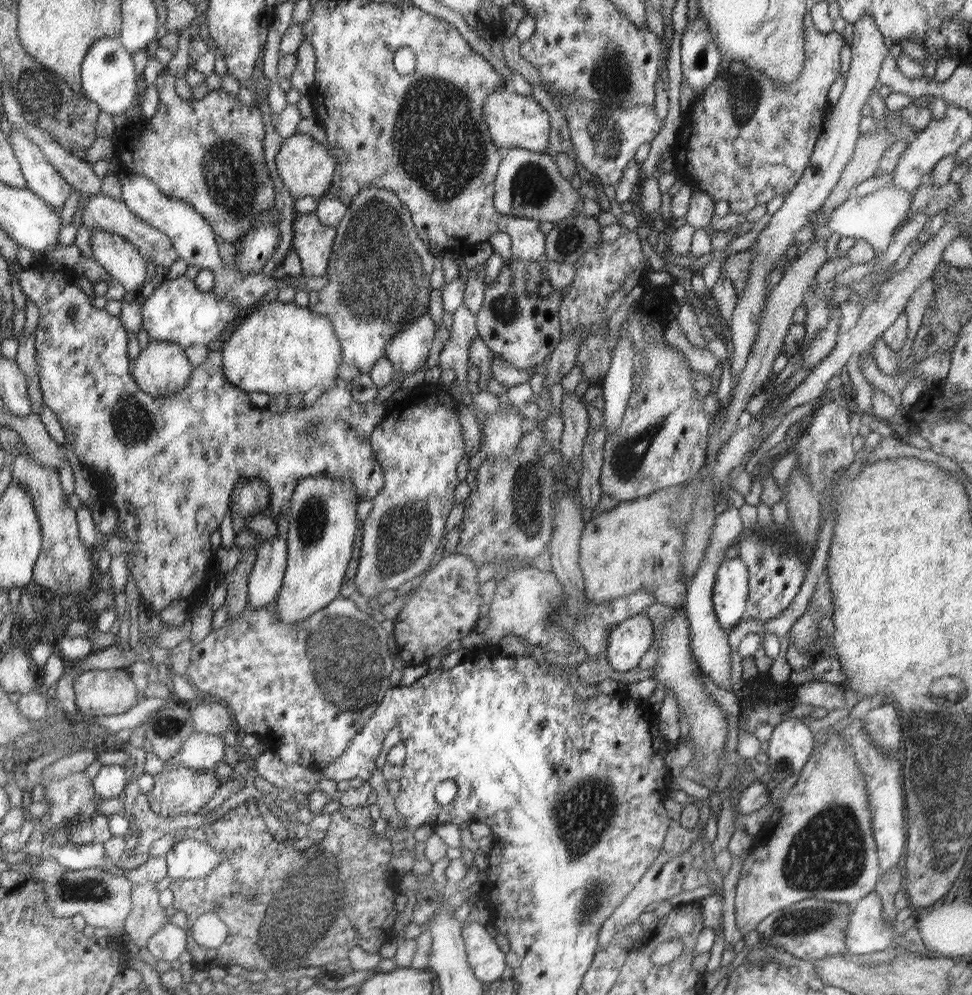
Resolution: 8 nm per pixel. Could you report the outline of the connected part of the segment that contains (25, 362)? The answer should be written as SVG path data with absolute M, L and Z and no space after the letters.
M34 334L26 336L26 338L23 336L22 343L19 344L15 361L20 370L26 375L26 389L30 397L32 413L40 415L44 406L39 387L39 366L36 362L37 352L34 344Z

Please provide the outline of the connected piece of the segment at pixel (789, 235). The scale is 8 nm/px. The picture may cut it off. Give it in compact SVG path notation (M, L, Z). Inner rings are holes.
M863 14L853 26L853 38L849 43L852 49L852 65L846 76L846 88L836 105L829 107L828 120L823 123L820 137L815 142L808 166L804 169L800 180L792 191L785 196L786 200L772 216L766 227L759 233L756 242L749 248L753 252L753 264L749 267L747 285L738 297L732 313L730 332L732 333L732 356L730 358L732 385L738 384L738 378L744 370L753 342L756 339L760 318L762 296L768 283L769 273L774 270L775 262L786 258L788 246L796 244L794 235L806 226L809 216L826 202L826 198L833 193L833 189L840 180L841 172L852 158L856 141L859 138L862 109L868 103L869 97L875 91L879 80L880 69L884 59L889 54L888 46L884 43L884 35L877 29L877 24L871 16Z

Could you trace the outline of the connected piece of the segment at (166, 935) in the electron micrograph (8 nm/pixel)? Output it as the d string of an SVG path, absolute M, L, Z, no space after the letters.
M169 921L160 932L149 939L145 947L157 960L174 962L187 950L187 931Z

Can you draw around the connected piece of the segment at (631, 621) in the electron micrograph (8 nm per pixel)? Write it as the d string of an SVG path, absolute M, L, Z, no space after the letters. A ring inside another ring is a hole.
M646 612L636 614L611 630L605 657L615 672L628 674L638 668L640 658L654 642L652 621Z

